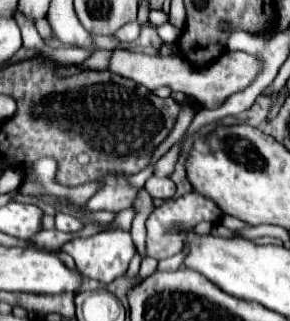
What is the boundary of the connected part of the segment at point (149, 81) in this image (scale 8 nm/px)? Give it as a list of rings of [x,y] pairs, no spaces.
[[[116,50],[112,60],[110,60],[110,72],[116,72],[120,76],[128,76],[140,84],[144,84],[146,88],[160,88],[160,86],[170,86],[172,90],[190,94],[194,98],[198,98],[198,102],[202,104],[202,108],[218,108],[226,102],[226,98],[230,98],[232,94],[248,88],[256,76],[262,70],[262,60],[246,54],[246,52],[226,52],[224,56],[220,56],[218,60],[210,62],[208,68],[190,68],[190,64],[180,58],[180,56],[164,56],[164,58],[156,58],[156,56],[146,56],[146,54],[136,54],[136,52],[126,52],[126,50]]]

